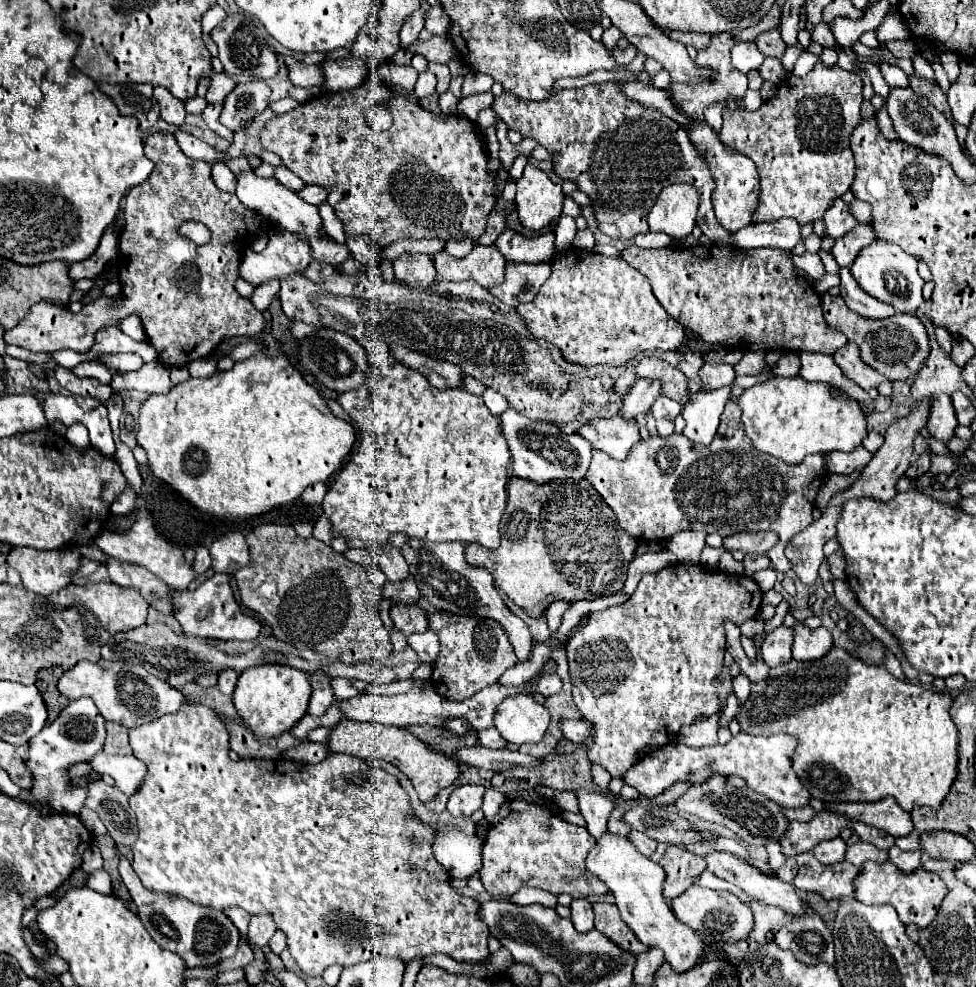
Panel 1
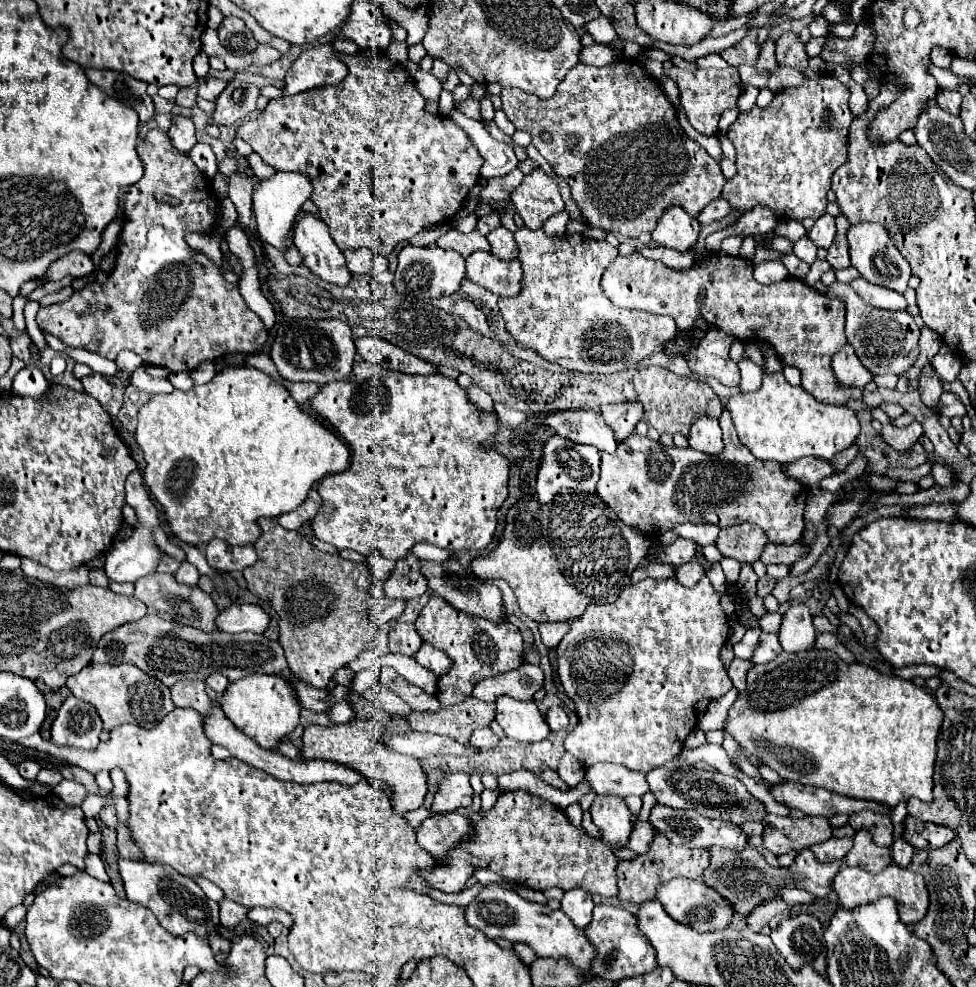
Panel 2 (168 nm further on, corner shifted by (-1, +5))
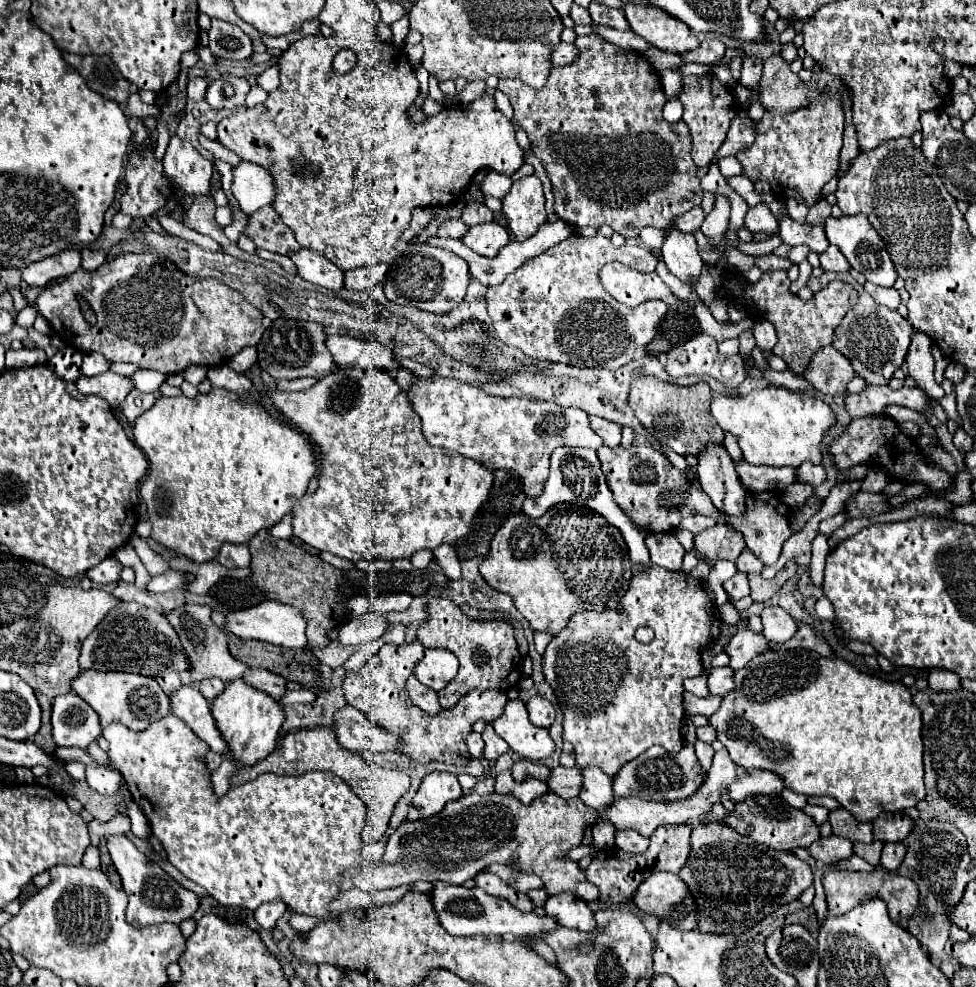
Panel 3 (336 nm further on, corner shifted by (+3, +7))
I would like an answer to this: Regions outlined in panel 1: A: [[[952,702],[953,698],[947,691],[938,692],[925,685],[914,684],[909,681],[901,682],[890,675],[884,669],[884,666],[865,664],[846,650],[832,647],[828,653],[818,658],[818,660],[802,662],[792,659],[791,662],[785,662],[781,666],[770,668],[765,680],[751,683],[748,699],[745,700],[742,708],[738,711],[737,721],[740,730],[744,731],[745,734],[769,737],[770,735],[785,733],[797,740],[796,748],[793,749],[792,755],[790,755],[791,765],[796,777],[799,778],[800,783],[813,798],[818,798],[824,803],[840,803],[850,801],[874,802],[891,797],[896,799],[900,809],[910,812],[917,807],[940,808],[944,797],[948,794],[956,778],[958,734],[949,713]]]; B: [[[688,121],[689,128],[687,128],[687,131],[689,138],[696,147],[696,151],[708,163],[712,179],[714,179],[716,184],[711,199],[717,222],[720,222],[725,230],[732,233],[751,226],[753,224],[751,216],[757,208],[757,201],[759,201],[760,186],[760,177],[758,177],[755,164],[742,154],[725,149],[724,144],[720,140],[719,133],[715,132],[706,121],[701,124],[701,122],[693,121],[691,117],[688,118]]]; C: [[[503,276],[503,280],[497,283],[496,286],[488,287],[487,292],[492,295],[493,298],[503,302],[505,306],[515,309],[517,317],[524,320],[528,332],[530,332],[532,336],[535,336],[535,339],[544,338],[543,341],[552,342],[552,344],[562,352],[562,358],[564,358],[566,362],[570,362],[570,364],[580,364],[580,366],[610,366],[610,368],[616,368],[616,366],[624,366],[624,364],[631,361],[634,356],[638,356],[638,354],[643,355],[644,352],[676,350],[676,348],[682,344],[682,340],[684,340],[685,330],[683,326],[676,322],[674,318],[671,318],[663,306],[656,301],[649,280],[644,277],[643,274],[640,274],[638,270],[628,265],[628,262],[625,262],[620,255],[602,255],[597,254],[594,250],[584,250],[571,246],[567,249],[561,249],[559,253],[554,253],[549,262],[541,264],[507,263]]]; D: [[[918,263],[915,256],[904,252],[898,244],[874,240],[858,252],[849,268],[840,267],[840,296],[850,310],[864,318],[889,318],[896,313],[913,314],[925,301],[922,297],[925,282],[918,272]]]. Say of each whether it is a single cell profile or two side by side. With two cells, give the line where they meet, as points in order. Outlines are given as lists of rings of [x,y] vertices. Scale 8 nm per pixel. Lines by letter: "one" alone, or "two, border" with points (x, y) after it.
A: one
B: one
C: two, border (551, 261), (550, 273), (535, 295), (529, 302), (522, 302), (515, 308)
D: two, border (849, 268), (851, 276), (863, 289), (881, 301), (889, 303), (897, 312)

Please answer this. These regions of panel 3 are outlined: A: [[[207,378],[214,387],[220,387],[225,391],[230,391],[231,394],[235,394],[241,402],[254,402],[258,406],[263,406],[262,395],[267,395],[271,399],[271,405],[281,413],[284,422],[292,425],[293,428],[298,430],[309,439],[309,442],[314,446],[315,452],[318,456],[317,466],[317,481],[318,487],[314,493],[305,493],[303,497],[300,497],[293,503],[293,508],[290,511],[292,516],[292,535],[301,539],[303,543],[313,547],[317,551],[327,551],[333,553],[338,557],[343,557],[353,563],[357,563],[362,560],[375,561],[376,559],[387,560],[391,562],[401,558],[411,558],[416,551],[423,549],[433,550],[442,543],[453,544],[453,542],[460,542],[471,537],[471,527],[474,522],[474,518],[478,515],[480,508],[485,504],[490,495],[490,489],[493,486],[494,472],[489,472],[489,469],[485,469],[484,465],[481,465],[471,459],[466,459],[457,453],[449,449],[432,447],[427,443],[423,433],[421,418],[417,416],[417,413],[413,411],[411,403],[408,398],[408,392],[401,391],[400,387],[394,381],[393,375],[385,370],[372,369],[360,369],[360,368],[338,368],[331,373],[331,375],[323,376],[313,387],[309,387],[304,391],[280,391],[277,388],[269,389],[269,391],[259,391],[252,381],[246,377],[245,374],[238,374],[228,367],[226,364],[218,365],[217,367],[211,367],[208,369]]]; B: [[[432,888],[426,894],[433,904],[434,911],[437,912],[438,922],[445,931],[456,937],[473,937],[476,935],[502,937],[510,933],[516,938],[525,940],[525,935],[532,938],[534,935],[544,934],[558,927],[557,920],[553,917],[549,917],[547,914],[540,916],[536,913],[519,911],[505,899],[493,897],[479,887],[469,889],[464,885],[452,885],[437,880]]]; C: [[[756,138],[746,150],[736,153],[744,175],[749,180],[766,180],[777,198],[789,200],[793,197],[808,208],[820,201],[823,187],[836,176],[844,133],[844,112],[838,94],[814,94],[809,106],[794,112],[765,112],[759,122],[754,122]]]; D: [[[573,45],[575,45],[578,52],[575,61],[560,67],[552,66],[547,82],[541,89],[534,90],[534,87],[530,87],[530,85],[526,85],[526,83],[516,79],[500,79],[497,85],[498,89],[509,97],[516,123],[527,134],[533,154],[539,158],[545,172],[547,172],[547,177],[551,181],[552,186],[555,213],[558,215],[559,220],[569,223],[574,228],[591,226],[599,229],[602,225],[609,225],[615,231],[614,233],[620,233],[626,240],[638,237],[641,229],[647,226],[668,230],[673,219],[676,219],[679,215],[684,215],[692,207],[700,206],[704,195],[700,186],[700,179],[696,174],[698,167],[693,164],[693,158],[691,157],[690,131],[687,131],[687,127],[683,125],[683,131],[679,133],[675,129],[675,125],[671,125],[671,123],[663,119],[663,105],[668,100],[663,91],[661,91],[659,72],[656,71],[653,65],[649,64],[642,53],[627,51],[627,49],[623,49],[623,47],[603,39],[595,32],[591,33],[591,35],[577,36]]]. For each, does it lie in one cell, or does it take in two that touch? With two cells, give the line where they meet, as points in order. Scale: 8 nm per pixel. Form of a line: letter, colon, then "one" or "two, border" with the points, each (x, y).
A: one
B: one
C: one
D: one

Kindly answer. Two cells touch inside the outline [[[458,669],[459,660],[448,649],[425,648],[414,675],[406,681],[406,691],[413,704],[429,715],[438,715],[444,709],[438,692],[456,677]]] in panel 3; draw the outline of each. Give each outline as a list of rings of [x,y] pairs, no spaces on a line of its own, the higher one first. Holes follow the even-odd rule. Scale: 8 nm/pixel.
[[[425,648],[424,656],[414,668],[414,675],[423,685],[441,692],[456,677],[459,660],[448,649]]]
[[[415,675],[406,681],[406,691],[413,704],[429,715],[438,715],[441,709],[444,709],[439,701],[438,692],[420,683]]]

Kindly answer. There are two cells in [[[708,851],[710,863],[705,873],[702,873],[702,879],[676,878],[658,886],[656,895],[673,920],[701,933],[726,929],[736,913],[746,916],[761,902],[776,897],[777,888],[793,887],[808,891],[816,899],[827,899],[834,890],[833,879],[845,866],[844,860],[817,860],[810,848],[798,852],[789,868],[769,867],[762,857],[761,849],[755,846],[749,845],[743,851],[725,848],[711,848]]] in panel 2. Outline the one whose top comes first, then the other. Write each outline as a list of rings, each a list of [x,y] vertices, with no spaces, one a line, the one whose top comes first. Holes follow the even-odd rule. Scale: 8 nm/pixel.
[[[747,846],[743,851],[732,851],[725,848],[708,849],[710,853],[709,867],[702,873],[706,885],[715,889],[726,900],[736,907],[736,913],[746,916],[761,902],[776,897],[777,888],[793,887],[808,891],[816,899],[827,899],[834,890],[833,879],[844,864],[844,860],[822,862],[817,860],[810,848],[802,849],[789,868],[767,865],[761,854],[761,849]]]
[[[676,878],[675,880],[662,883],[658,886],[656,899],[661,902],[665,912],[678,921],[678,923],[689,925],[697,931],[711,932],[726,929],[732,923],[736,914],[736,907],[731,901],[725,899],[715,889],[706,885],[704,879]]]

